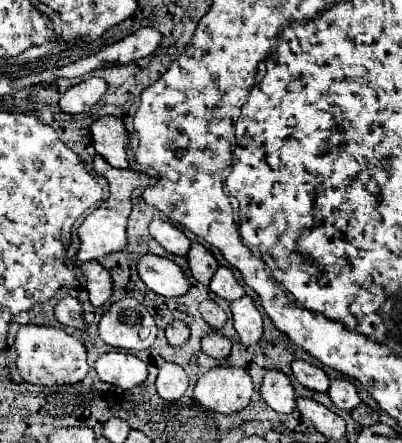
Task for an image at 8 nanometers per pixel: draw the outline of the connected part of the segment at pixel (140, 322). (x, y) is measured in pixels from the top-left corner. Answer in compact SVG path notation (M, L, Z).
M120 299L104 311L100 337L116 349L142 351L154 343L156 323L148 309L136 299Z

